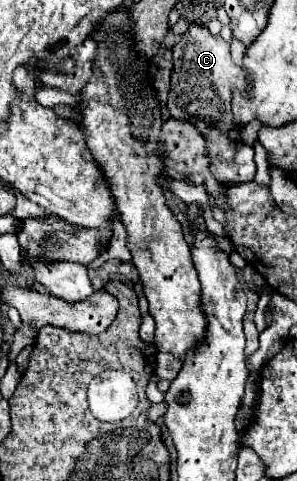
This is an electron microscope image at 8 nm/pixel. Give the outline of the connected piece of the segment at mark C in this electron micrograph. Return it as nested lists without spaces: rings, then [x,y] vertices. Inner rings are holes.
[[[189,24],[181,40],[173,46],[173,72],[167,108],[173,118],[189,118],[199,132],[219,128],[221,132],[237,130],[231,114],[231,86],[243,90],[247,84],[245,72],[231,60],[229,44],[221,36],[213,36],[207,26]]]

